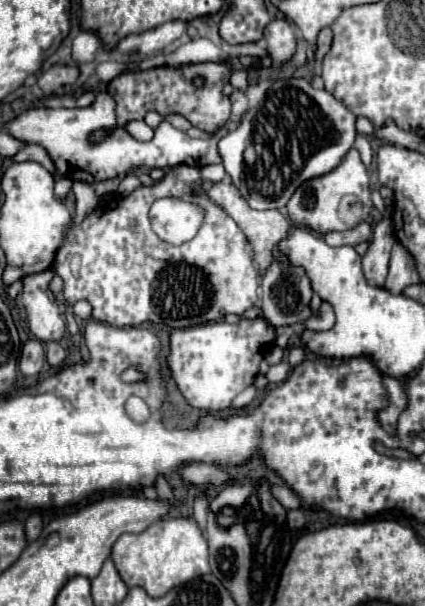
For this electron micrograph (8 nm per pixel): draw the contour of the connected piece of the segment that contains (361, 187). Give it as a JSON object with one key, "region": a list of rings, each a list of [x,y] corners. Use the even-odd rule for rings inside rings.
{"region":[[[349,149],[349,153],[343,157],[343,161],[333,171],[299,185],[299,189],[293,193],[293,197],[287,203],[287,211],[289,211],[293,225],[309,227],[321,235],[329,233],[329,231],[345,231],[345,229],[349,229],[349,223],[343,221],[343,217],[341,217],[343,213],[339,211],[339,205],[341,205],[343,197],[357,195],[361,191],[369,191],[369,173],[359,157],[359,151]]]}

